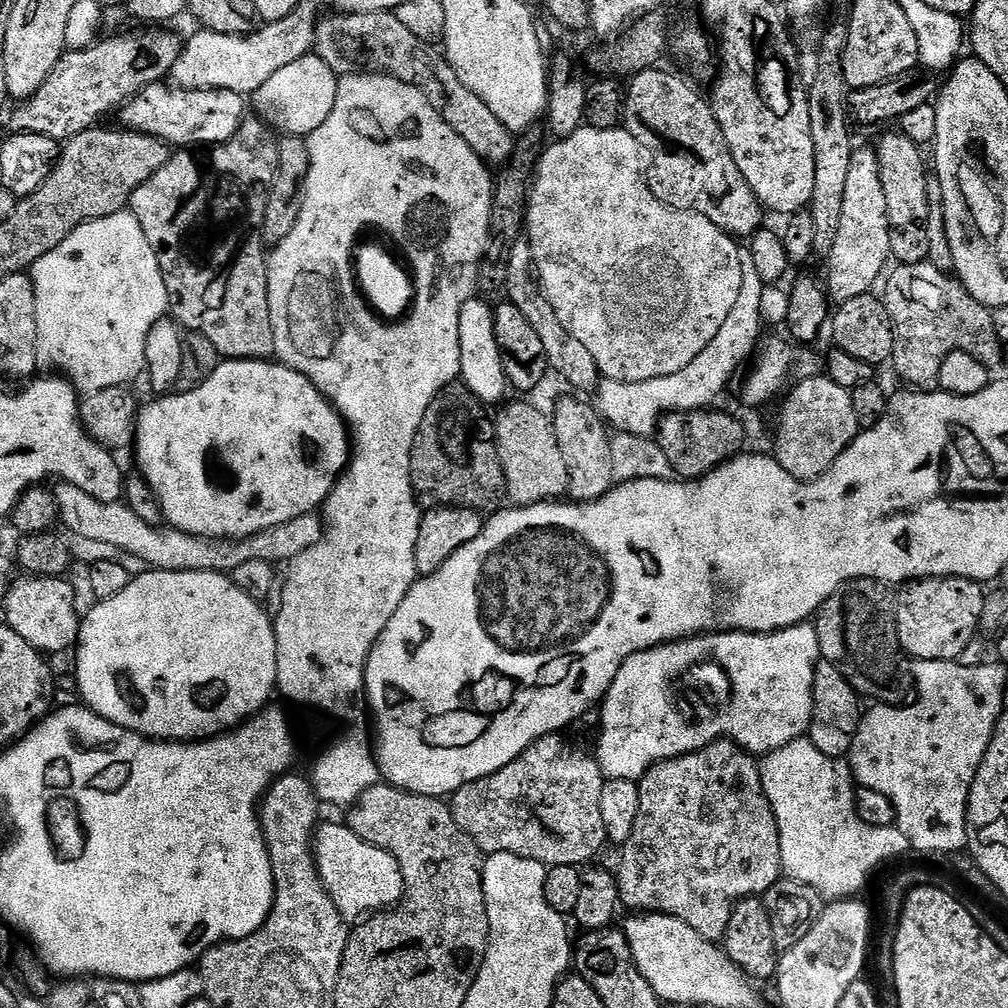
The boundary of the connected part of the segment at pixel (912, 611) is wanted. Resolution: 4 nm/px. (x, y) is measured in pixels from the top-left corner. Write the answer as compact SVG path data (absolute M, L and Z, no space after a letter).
M942 576L930 580L917 580L909 583L903 589L904 593L894 604L896 613L896 629L898 638L904 651L918 660L954 660L959 661L960 656L972 644L972 639L980 632L980 619L984 605L985 589L975 580L966 580L963 576Z

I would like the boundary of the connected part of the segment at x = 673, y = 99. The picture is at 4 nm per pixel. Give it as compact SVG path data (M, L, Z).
M659 67L647 68L645 72L631 77L629 84L632 85L627 85L624 97L623 127L638 141L650 161L646 172L648 188L654 194L654 198L670 205L671 208L680 212L697 212L700 216L710 218L714 226L718 226L733 238L750 238L760 231L765 223L766 212L757 200L754 190L750 190L746 178L742 178L742 170L738 170L726 146L726 138L718 126L718 118L711 103L705 97L703 100L682 77L675 76L672 72L660 71Z

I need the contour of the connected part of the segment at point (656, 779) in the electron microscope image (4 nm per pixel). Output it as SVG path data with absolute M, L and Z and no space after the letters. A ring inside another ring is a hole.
M720 738L697 752L688 752L685 756L679 756L674 760L661 760L644 775L640 785L640 809L634 826L634 834L630 834L628 843L623 845L624 857L620 860L620 899L625 909L643 910L648 914L663 914L673 916L682 922L686 922L698 934L702 934L713 942L723 941L726 930L730 926L730 914L734 906L747 896L760 896L767 894L781 879L782 869L780 866L780 839L778 838L778 826L774 818L774 810L764 793L762 778L760 777L760 764L757 757L751 752L745 752L739 744L727 739Z

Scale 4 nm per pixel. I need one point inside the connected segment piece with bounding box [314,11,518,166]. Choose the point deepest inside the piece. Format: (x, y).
(354, 43)

